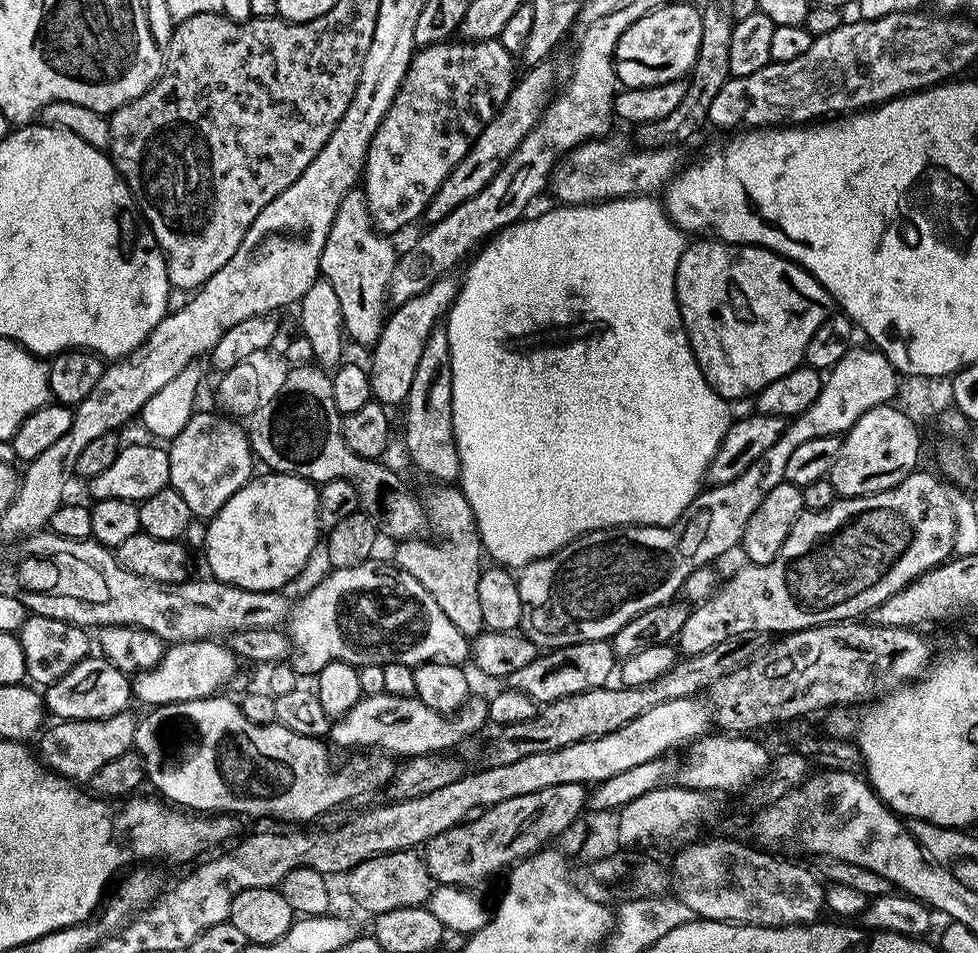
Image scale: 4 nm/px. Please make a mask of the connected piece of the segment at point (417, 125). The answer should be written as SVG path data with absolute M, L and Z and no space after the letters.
M499 39L494 40L474 40L471 42L445 42L442 44L432 44L428 48L419 49L413 55L406 78L402 82L402 86L398 90L398 94L394 98L394 102L390 106L390 110L386 114L386 118L382 118L382 122L378 126L378 130L374 134L374 138L368 147L368 157L364 163L364 175L362 177L362 187L368 205L370 206L370 214L372 215L372 223L385 234L393 234L399 228L407 226L411 220L420 220L424 215L424 210L428 206L432 195L438 190L438 186L442 186L442 182L450 174L450 170L454 166L458 166L458 162L462 162L462 158L470 150L470 146L478 138L478 134L482 134L482 130L490 122L490 118L494 118L494 114L506 102L509 94L512 93L512 85L518 79L518 71L516 72L516 64L513 53L505 50L500 45Z

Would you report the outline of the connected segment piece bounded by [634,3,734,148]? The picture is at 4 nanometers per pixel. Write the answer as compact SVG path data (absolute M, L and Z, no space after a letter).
M723 3L708 4L699 13L700 20L700 45L696 48L696 65L692 68L692 76L687 79L686 98L666 118L658 118L649 124L635 125L634 140L641 148L667 148L680 146L683 140L688 140L700 127L708 124L710 106L718 90L726 86L732 76L730 70L730 42L732 41L733 19L731 12Z

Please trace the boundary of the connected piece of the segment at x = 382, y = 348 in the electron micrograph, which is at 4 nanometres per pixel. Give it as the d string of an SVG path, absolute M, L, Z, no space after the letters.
M449 274L438 278L434 286L422 290L414 298L395 305L387 313L384 329L381 330L375 344L371 345L372 364L368 368L368 377L372 383L372 395L380 404L403 405L410 394L410 386L414 382L414 373L418 371L418 361L422 358L422 350L426 340L438 325L447 317L452 303L456 300L458 280Z

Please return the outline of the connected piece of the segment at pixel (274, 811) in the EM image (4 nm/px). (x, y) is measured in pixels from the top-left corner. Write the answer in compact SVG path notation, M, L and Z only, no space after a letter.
M224 694L207 696L205 700L161 704L149 712L152 713L136 725L134 745L144 763L147 783L152 783L161 792L157 793L165 801L183 806L196 814L273 816L276 820L316 820L319 816L324 816L327 812L358 799L359 796L372 796L379 788L387 789L394 775L394 767L392 768L391 764L393 761L384 754L372 754L376 756L362 761L357 768L344 768L341 772L335 772L332 769L332 760L328 757L329 745L323 739L294 734L294 730L275 722L270 724L250 722L250 718L242 714L239 703L235 699L227 700Z

